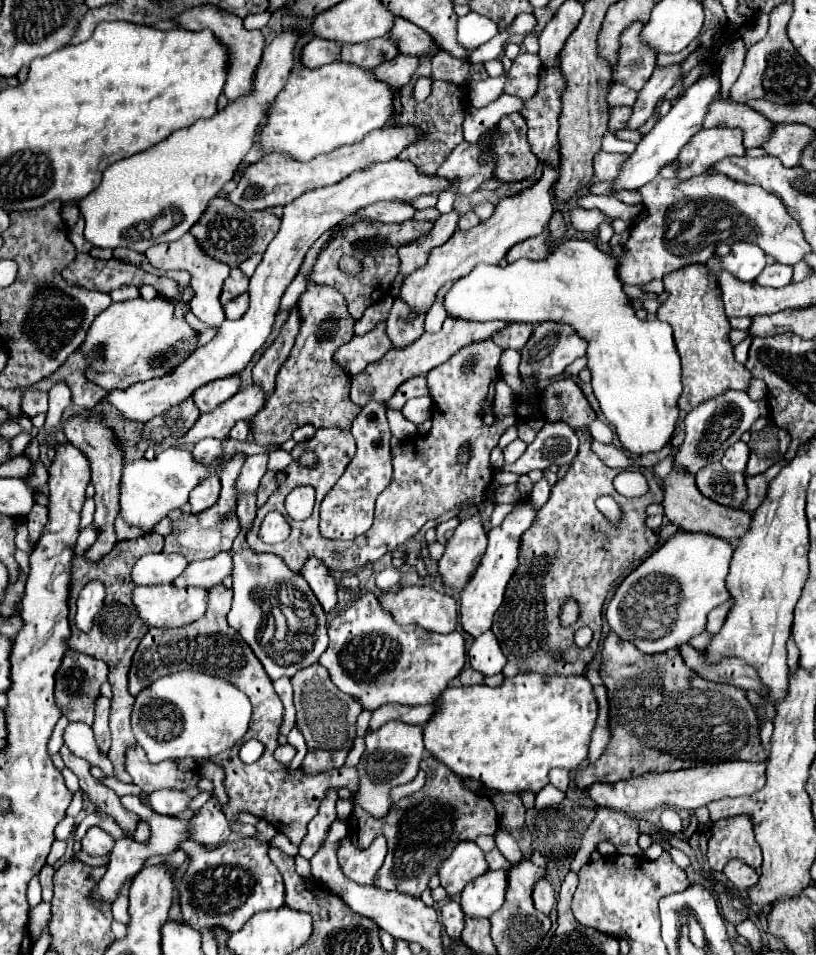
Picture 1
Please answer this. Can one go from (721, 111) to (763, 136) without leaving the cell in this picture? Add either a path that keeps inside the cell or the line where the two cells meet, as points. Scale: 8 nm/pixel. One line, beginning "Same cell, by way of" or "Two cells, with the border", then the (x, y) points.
Same cell, by way of (761, 125)

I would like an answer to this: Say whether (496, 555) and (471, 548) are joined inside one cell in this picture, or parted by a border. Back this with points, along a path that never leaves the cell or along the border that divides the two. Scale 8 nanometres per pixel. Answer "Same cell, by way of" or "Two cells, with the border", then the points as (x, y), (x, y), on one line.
Two cells, with the border (458, 593), (466, 589), (467, 584), (470, 584), (471, 578), (475, 575), (475, 570), (477, 570), (481, 563), (487, 549), (488, 532)

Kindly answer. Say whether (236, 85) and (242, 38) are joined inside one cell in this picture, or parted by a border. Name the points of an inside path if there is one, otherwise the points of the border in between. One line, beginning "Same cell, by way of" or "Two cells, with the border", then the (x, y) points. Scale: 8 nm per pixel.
Same cell, by way of (238, 62)

